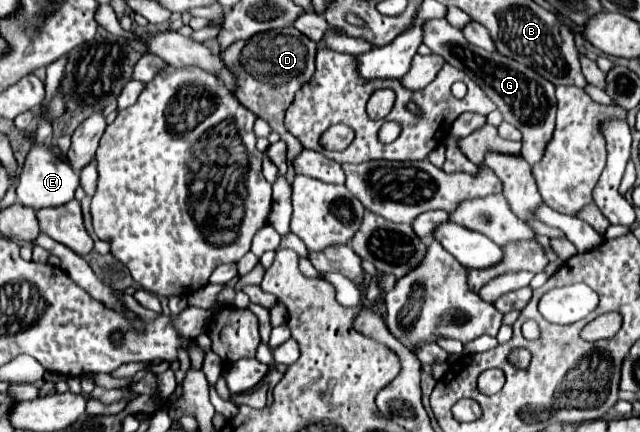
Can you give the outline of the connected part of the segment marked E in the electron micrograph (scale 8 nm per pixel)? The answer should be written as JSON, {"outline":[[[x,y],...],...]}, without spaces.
{"outline":[[[39,117],[37,145],[31,147],[31,151],[29,151],[29,155],[25,159],[19,183],[17,183],[17,199],[23,205],[27,205],[27,207],[31,207],[35,211],[45,209],[45,207],[59,207],[59,205],[69,203],[75,197],[75,189],[79,187],[79,173],[73,171],[61,159],[53,157],[53,153],[49,153],[49,149],[45,149],[45,145],[51,145],[51,141],[53,141],[51,121],[47,117]]]}

